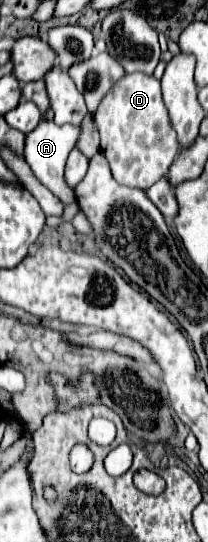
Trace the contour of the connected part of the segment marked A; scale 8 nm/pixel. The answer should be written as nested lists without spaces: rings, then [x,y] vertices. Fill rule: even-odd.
[[[42,119],[36,129],[32,129],[30,133],[26,133],[24,139],[24,159],[30,165],[30,169],[34,171],[36,179],[48,187],[56,197],[60,197],[64,203],[74,203],[74,191],[66,185],[64,181],[64,165],[68,159],[68,153],[74,149],[76,139],[80,135],[80,127],[72,127],[72,125],[56,125],[54,121]]]

